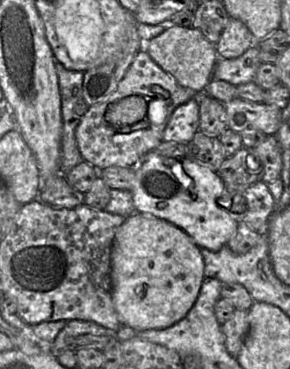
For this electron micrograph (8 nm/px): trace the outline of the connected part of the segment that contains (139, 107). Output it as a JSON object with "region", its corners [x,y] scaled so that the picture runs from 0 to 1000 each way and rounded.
{"region":[[[486,257],[421,266],[369,293],[362,325],[397,350],[462,339],[503,317],[510,276]]]}

